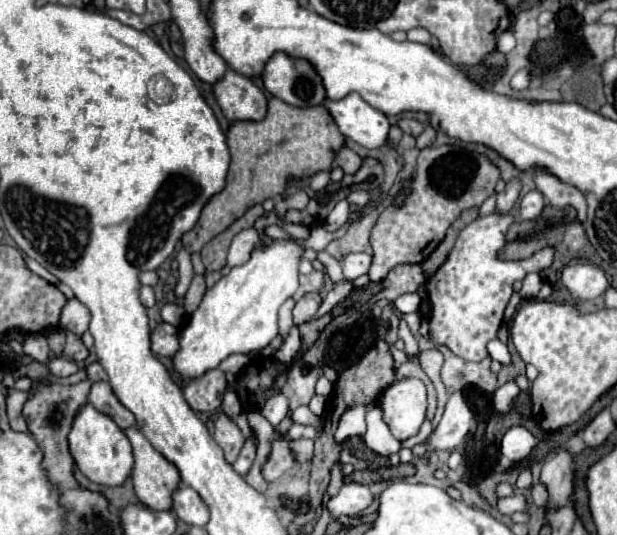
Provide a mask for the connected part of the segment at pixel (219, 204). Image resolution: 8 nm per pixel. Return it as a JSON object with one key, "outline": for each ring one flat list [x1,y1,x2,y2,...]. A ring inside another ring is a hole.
{"outline":[[272,97,268,101,268,115,262,121,232,123,228,131,228,147,232,155,228,183,222,193,208,201,194,229,182,237,184,249,190,253,200,251,208,241,240,219,246,209,284,195,290,177,310,179,320,171,332,171,334,155,344,147,344,143,342,133,324,105,292,107,282,99]]}

